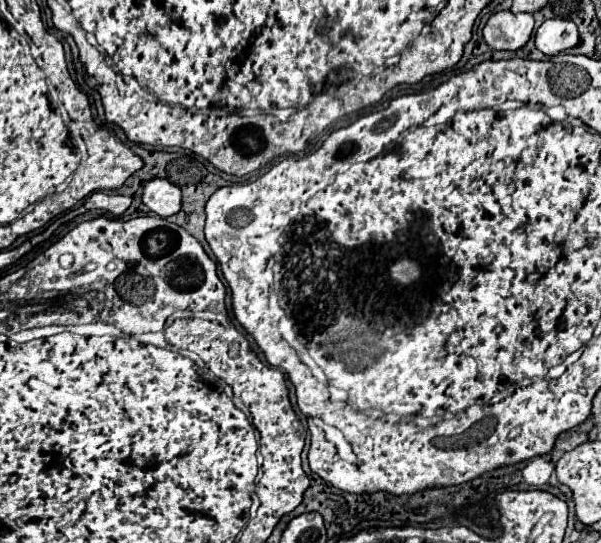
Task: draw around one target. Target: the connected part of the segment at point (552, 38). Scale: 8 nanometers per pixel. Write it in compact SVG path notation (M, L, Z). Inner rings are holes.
M549 19L535 33L535 45L541 53L553 57L579 43L577 25L569 19Z

